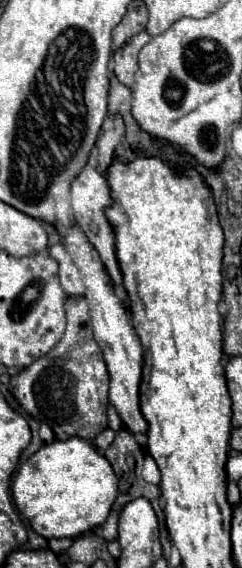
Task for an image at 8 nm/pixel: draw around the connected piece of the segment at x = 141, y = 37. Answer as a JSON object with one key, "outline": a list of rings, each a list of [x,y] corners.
{"outline":[[[139,32],[123,48],[119,48],[115,52],[115,76],[119,78],[121,84],[125,84],[125,86],[131,86],[133,84],[133,76],[137,72],[137,56],[139,56],[139,50],[149,40],[151,40],[151,36],[147,32]]]}

